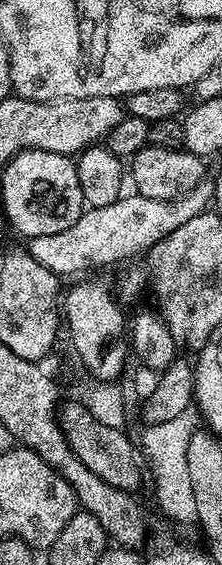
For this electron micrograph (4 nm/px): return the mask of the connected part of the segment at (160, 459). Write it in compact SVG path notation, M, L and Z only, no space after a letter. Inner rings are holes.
M190 410L182 412L166 423L146 426L139 442L139 449L147 466L149 477L155 485L155 497L164 515L179 522L197 523L197 502L194 500L193 483L190 482L188 465L189 439L195 433L197 423Z

